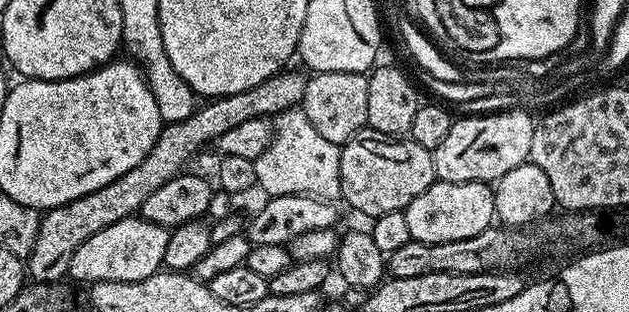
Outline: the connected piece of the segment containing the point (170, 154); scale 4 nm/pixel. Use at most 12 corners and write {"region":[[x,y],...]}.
{"region":[[292,69],[167,123],[118,180],[47,211],[26,259],[60,282],[94,232],[143,202],[207,142],[304,101]]}

